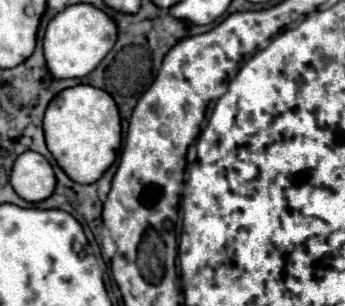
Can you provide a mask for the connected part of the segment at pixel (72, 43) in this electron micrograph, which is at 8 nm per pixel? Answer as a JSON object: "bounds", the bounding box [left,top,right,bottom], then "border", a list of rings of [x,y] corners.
{"bounds":[44,4,118,78],"border":[[[74,4],[58,12],[44,32],[46,68],[54,78],[82,78],[88,76],[102,58],[112,50],[118,38],[116,24],[92,4]]]}

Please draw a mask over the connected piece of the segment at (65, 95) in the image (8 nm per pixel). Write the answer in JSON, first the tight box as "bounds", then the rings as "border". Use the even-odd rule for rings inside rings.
{"bounds":[44,86,122,184],"border":[[[94,86],[62,90],[46,108],[44,136],[58,166],[78,184],[96,182],[116,160],[122,146],[120,114],[112,96]]]}

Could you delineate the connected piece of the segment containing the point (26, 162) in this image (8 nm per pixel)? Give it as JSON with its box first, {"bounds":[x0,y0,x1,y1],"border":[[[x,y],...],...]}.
{"bounds":[10,152,56,202],"border":[[[24,152],[16,158],[10,184],[16,194],[28,202],[42,202],[52,196],[56,178],[48,160],[38,152]]]}

